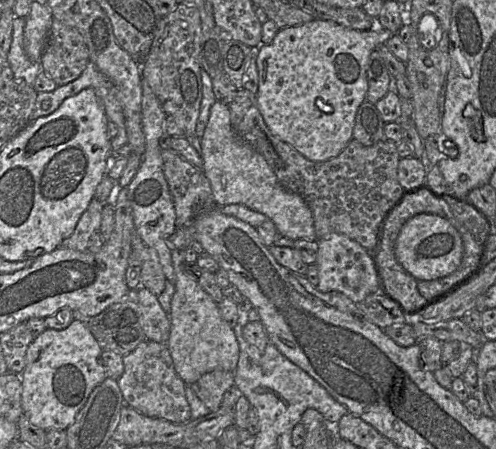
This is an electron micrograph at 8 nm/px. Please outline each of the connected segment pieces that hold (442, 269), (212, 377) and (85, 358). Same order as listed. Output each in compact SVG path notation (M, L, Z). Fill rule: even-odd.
M419 213L401 227L395 243L395 256L402 267L417 280L433 280L454 272L460 265L463 242L456 228L445 218Z
M213 370L189 386L212 413L222 407L224 393L233 385L234 372Z
M73 320L62 330L46 329L28 346L26 364L20 374L22 382L21 405L29 421L45 431L66 430L74 421L78 411L83 407L93 389L107 378L101 359L102 349L80 321Z

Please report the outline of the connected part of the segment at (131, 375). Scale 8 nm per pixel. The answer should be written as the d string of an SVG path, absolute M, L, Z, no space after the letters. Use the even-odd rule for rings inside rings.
M148 339L131 353L123 356L124 371L117 380L125 405L141 414L175 424L191 420L189 403L185 396L186 384L175 371L173 359L165 343Z

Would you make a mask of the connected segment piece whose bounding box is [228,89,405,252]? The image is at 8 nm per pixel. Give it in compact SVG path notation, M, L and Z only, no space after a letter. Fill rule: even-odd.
M246 89L237 90L235 98L228 107L230 123L234 131L265 158L283 187L299 194L305 200L312 211L317 239L321 239L332 232L341 233L358 242L369 252L375 250L377 247L377 230L405 189L397 177L400 156L397 152L396 143L383 139L372 146L364 146L352 139L338 156L326 161L315 162L308 160L289 144L272 135L258 110L255 94Z

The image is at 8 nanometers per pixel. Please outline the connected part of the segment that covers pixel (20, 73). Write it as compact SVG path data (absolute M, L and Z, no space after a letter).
M14 17L12 27L12 41L7 59L13 72L13 78L15 81L23 81L33 87L42 68L40 62L30 61L24 51L25 19Z

